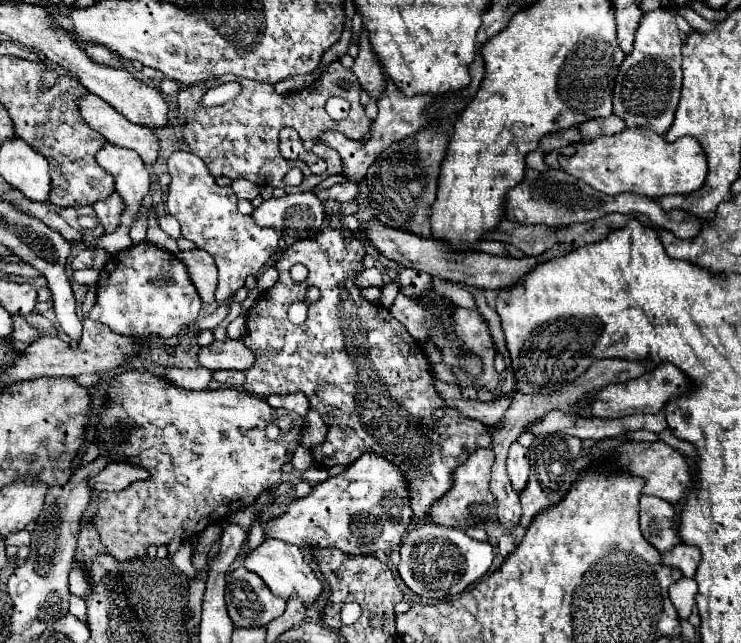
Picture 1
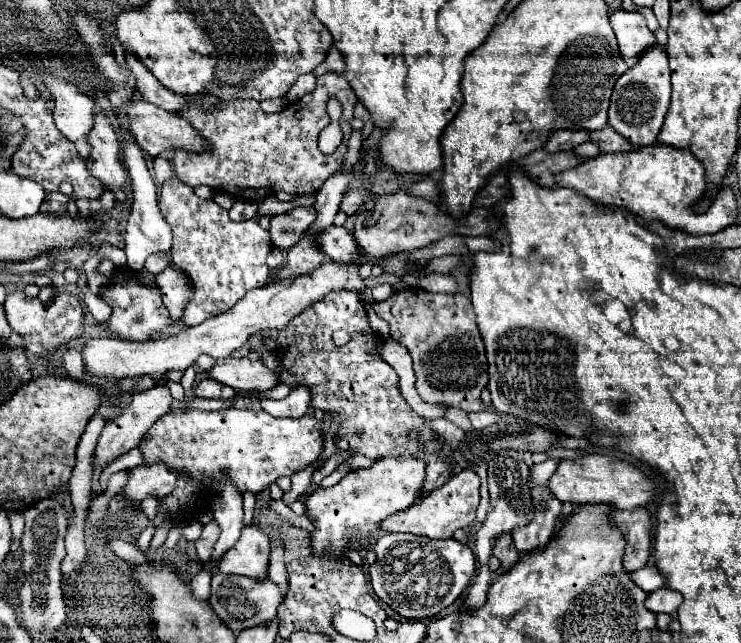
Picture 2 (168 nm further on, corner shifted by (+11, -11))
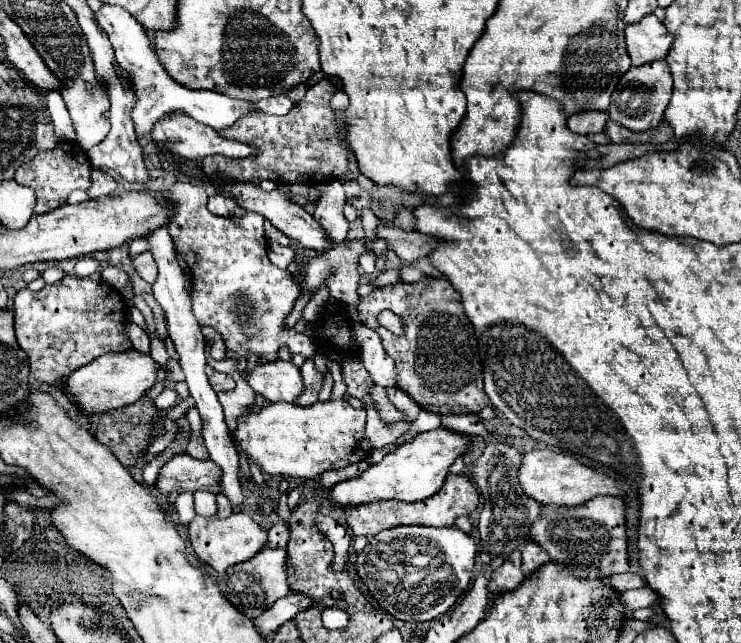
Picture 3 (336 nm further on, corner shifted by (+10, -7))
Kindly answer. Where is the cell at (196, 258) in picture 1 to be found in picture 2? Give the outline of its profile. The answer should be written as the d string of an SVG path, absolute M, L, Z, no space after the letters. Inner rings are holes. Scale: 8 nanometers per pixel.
M168 265L162 273L156 275L156 283L162 291L162 301L170 313L170 319L180 321L184 307L192 299L192 285L188 275L184 275L184 271L178 267Z

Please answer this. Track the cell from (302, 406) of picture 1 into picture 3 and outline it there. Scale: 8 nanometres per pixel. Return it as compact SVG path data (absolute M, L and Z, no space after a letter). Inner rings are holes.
M307 359L301 367L301 377L303 377L303 393L293 401L295 405L313 405L317 403L317 395L319 395L319 389L321 389L321 383L323 383L323 377L317 373L317 369L313 367L313 361Z

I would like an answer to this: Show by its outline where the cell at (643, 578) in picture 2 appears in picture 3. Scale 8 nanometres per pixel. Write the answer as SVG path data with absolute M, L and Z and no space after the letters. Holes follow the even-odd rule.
M621 573L621 575L611 575L605 583L615 587L617 591L627 591L627 589L639 589L645 585L645 581L635 575L635 573Z

